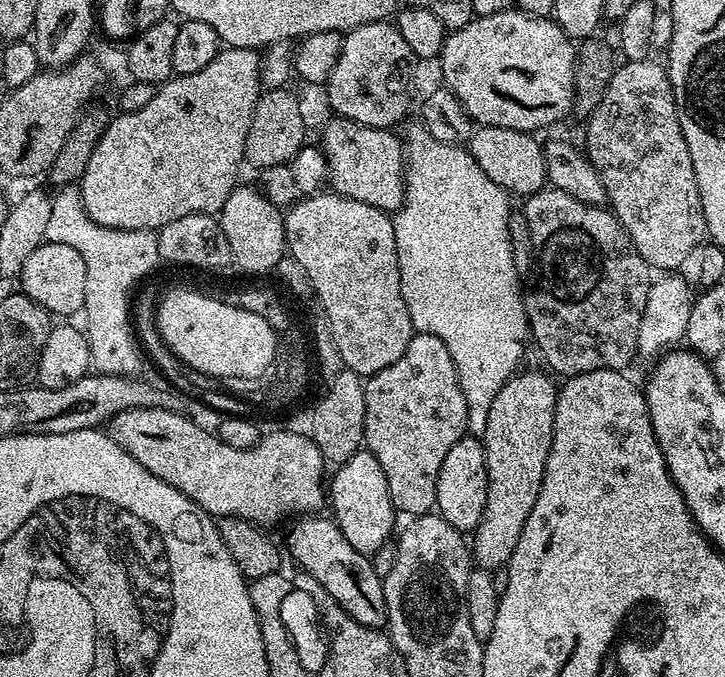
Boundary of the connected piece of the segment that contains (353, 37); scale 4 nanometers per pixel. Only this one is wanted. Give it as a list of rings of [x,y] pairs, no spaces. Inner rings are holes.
[[[375,20],[343,33],[342,52],[326,85],[328,104],[337,117],[353,120],[362,126],[391,129],[408,112],[408,95],[412,92],[412,64],[414,57],[410,46],[398,34],[395,23],[388,20]]]

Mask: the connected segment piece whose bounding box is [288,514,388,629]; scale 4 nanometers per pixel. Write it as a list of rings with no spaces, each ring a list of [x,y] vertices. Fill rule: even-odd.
[[[304,514],[291,521],[292,529],[288,532],[289,554],[300,563],[302,571],[318,578],[326,594],[330,594],[330,598],[334,598],[334,602],[338,602],[338,606],[342,606],[342,610],[354,618],[354,622],[383,629],[388,623],[383,579],[374,572],[371,559],[346,542],[346,534],[342,534],[335,519],[325,516]]]

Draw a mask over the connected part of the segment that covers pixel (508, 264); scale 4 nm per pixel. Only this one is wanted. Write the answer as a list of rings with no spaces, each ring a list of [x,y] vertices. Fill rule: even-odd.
[[[415,123],[408,128],[408,140],[406,136],[404,206],[392,216],[402,298],[406,298],[413,329],[442,338],[446,350],[450,350],[466,398],[467,435],[480,438],[486,430],[490,405],[498,390],[502,390],[521,367],[524,343],[527,345],[530,340],[520,272],[512,257],[512,228],[508,225],[510,196],[486,178],[482,166],[478,166],[467,147],[438,142],[424,129],[423,123]]]

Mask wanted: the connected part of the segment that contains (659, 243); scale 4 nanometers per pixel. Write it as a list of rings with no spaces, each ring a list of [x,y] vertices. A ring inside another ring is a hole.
[[[630,60],[617,67],[602,102],[598,102],[598,110],[587,117],[588,133],[584,140],[588,143],[588,160],[594,170],[598,170],[608,195],[607,207],[616,215],[626,234],[630,234],[630,242],[634,242],[638,254],[642,254],[653,270],[680,270],[706,240],[702,198],[694,178],[694,162],[690,162],[690,150],[678,122],[667,67],[663,63],[655,64],[654,60]]]

